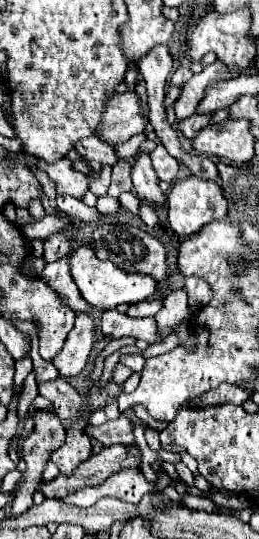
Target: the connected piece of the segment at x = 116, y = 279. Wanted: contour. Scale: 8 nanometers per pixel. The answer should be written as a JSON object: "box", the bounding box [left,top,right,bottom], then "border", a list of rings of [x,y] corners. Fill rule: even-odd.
{"box":[71,247,157,311],"border":[[[81,247],[71,255],[71,275],[81,291],[81,297],[101,311],[113,309],[121,303],[139,303],[143,299],[149,299],[157,291],[157,281],[151,275],[125,273],[111,261],[97,261],[97,257],[93,257],[93,251],[89,247]]]}

